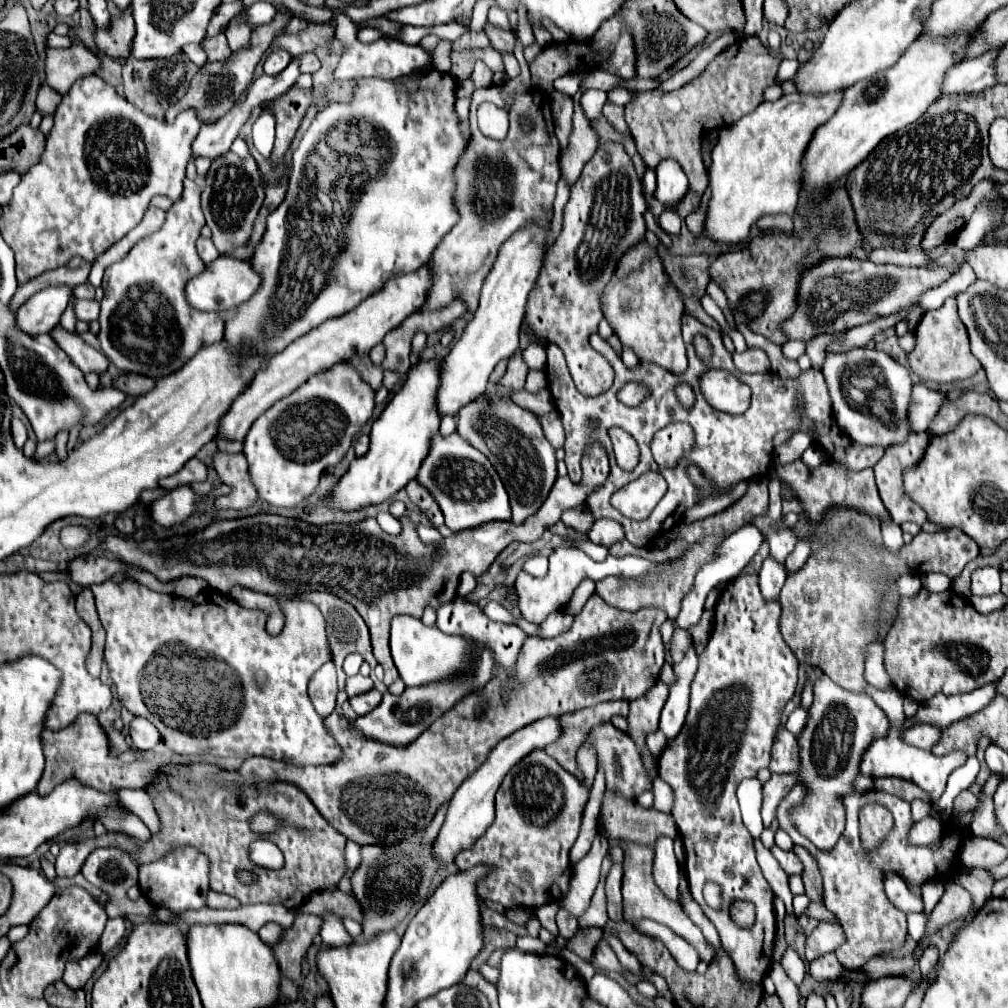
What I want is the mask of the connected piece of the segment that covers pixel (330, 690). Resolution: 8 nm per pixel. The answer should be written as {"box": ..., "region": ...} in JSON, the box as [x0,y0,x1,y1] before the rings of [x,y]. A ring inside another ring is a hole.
{"box":[309,663,337,717],"region":[[[325,663],[309,681],[309,697],[313,701],[315,711],[321,717],[327,717],[335,711],[335,697],[337,697],[337,677],[335,665]]]}

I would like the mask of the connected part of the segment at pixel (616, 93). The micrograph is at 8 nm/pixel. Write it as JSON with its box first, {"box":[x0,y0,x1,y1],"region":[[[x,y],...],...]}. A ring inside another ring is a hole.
{"box":[607,88,631,105],"region":[[[616,88],[607,93],[607,101],[616,105],[625,105],[631,100],[631,93],[626,89]]]}

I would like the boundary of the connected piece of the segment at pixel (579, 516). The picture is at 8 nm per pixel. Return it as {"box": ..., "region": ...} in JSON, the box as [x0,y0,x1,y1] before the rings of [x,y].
{"box":[561,505,593,533],"region":[[[579,505],[577,509],[565,511],[561,519],[563,519],[565,525],[573,527],[577,533],[587,533],[591,529],[591,525],[593,525],[593,515],[587,509],[587,505]]]}

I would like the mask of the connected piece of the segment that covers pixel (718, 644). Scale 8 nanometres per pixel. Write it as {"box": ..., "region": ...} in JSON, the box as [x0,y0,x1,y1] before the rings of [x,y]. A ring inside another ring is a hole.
{"box":[659,575,797,983],"region":[[[739,575],[733,581],[729,581],[719,595],[719,601],[715,605],[715,617],[713,617],[713,631],[709,635],[709,641],[705,645],[705,651],[699,655],[699,669],[691,685],[691,707],[687,713],[685,727],[681,733],[667,743],[665,751],[659,757],[659,777],[671,785],[675,793],[671,815],[679,827],[685,851],[687,851],[687,881],[689,889],[693,893],[693,899],[699,903],[703,913],[709,917],[709,921],[717,927],[719,939],[727,955],[733,959],[737,973],[743,981],[761,983],[763,977],[769,971],[771,955],[773,955],[773,943],[775,943],[775,913],[773,913],[773,891],[769,883],[765,881],[759,863],[755,859],[753,849],[753,837],[745,829],[735,797],[735,789],[741,779],[757,777],[759,769],[769,767],[771,761],[771,745],[773,737],[779,725],[779,715],[785,709],[787,701],[795,695],[797,689],[797,659],[793,657],[791,649],[785,645],[781,633],[779,633],[779,615],[781,607],[777,601],[765,601],[761,597],[761,589],[757,585],[757,575]],[[705,675],[715,675],[711,681],[711,687],[705,695]],[[753,675],[771,675],[771,741],[751,741],[751,739],[763,739],[763,735],[769,733],[765,703],[761,695],[761,687],[755,681]],[[707,881],[713,881],[721,885],[723,889],[723,911],[713,911],[705,905],[701,897],[701,889]],[[733,901],[749,901],[755,905],[755,925],[751,929],[741,929],[733,923],[729,909]]]}

